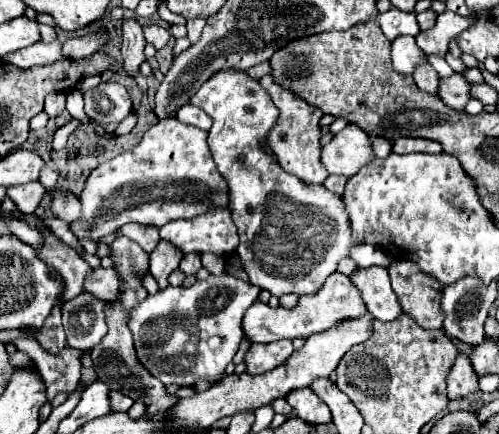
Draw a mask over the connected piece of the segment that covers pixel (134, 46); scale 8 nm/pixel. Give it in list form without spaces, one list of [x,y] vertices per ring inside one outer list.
[[[125,20],[121,54],[123,54],[123,68],[131,78],[139,74],[139,66],[145,62],[145,54],[143,54],[145,44],[147,42],[143,36],[143,28],[137,24],[137,20]]]

